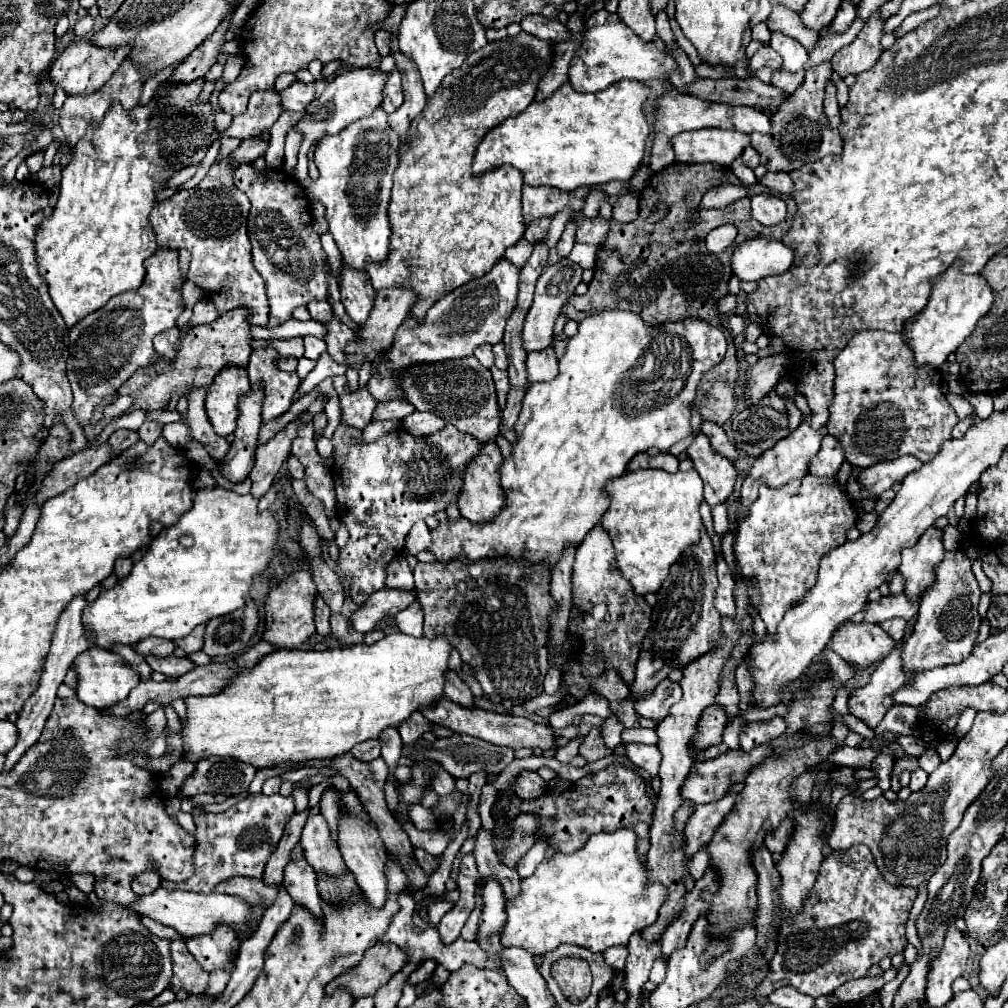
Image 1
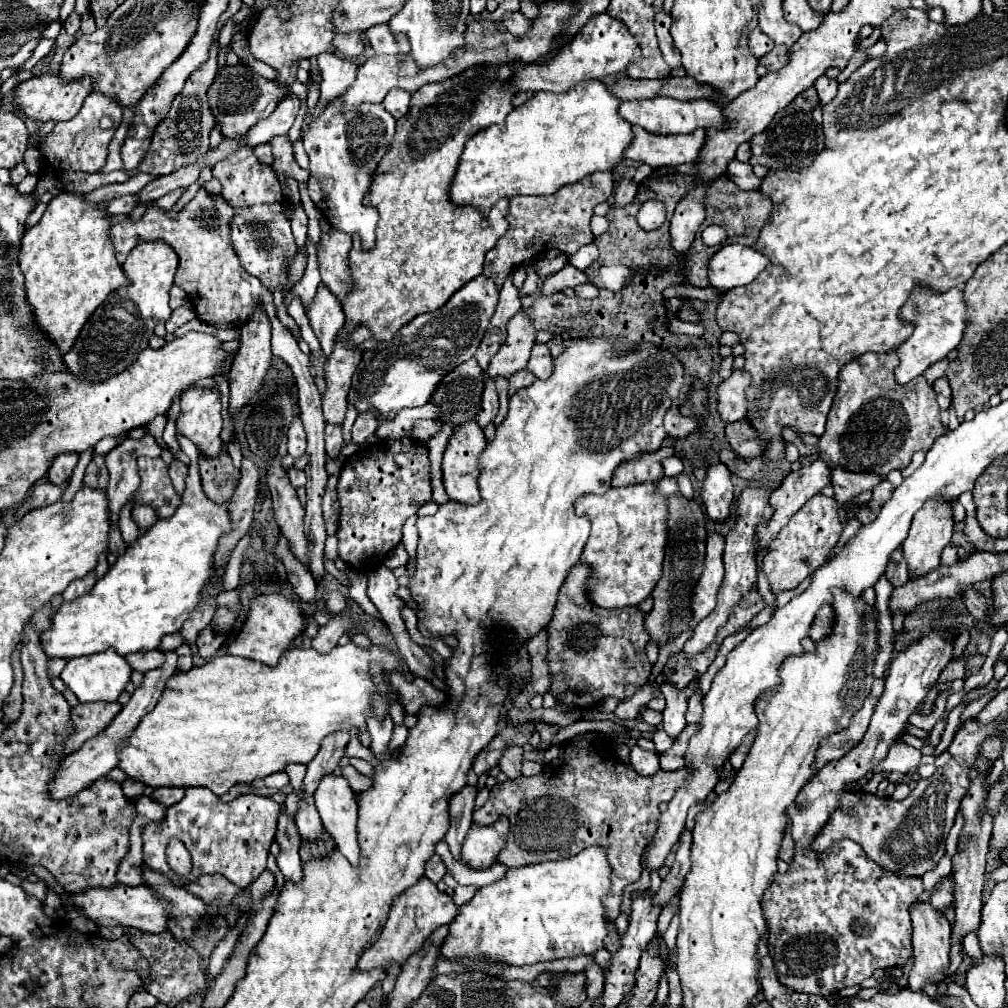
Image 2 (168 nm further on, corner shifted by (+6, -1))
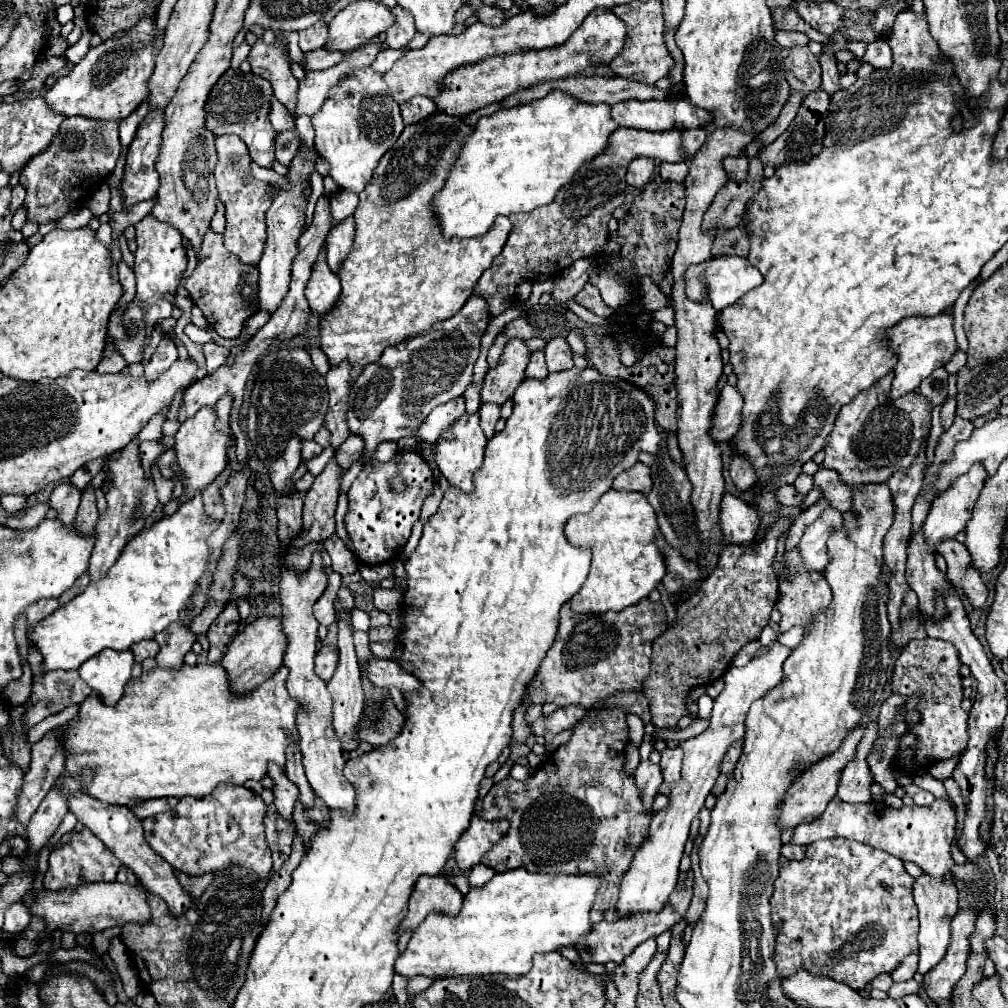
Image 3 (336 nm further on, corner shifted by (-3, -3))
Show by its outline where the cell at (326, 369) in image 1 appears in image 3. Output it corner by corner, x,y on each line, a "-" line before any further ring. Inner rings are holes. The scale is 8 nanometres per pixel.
339,192
331,198
331,226
337,226
339,222
343,222
347,216
353,214
353,210
357,208
359,198
353,196
351,192

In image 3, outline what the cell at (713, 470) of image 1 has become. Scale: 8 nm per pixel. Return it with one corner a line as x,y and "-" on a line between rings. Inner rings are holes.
727,492
721,504
721,530
723,544
743,544
753,542
759,528
759,516
741,498

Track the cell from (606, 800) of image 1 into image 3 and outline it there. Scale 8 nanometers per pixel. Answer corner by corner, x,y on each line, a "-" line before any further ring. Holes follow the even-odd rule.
625,696
621,700
621,708
595,708
599,710
597,720
579,720
573,726
573,736
567,744
561,744
545,762
539,770
535,770
527,780
517,782
513,778
505,778
497,782
489,794
483,798
483,802
475,806
475,814
487,820
495,818
507,818
511,822
509,834
501,838
497,846
493,846
485,856
483,864
497,870
497,872
507,872
515,868
523,868
529,872
547,872
547,874
557,874
557,872
599,872
603,882
597,892
597,900
591,908
591,920
593,922
615,922
619,920
619,912
615,908
619,900
619,888
625,872
629,870
635,852
641,848
645,838
649,836
649,822
653,818
651,810
645,810
641,792
635,784
635,778
625,774
625,744
628,735
627,714
639,714
643,722
649,722
649,702
645,696

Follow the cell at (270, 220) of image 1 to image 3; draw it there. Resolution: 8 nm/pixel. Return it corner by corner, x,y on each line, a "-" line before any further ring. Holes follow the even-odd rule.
219,136
215,142
215,148
219,154
217,168
215,168
215,182
217,182
219,198
223,200
223,204
227,208
227,226
225,226
225,234
223,234
225,248
229,252
233,252
243,264
257,266
259,258
263,254
265,240
267,240
265,212
277,198
279,188
273,188
267,182
259,182
259,180
251,178
251,172
249,172
251,158
249,158
245,142
239,136

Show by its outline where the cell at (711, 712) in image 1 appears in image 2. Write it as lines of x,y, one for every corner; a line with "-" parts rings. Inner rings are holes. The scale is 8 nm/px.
688,724
684,732
674,740
674,746
668,752
662,752
660,758
660,770
680,770
684,768
684,752
688,746
690,736
698,730
698,724

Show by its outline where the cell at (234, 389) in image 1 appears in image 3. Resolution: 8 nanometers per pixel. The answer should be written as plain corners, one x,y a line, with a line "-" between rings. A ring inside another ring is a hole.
203,406
193,418
187,418
175,436
175,452
177,452
177,464
187,476
183,502
189,500
195,492
203,490
211,480
215,480
229,464
229,448
233,446
233,436
223,434
215,426
217,412
213,406

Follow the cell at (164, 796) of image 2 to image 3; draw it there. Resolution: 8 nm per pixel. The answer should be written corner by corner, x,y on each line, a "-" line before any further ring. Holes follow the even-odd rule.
151,798
151,800
141,802
133,812
135,812
135,816
139,816
143,820
147,816
155,816
155,814
161,814
161,812
175,808
177,802
179,802
177,798

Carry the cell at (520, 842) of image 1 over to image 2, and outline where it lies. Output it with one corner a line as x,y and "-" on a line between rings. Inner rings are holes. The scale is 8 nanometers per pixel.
500,816
490,826
472,824
462,844
460,862
476,870
488,868
490,864
494,864
498,852
506,846
506,836
508,836
508,818
504,816

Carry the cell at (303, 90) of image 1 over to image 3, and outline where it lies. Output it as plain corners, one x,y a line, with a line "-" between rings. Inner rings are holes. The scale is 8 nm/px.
229,68
213,86
213,92
207,100
207,128
215,136
237,134
247,144
251,160
257,162
259,166
271,168
275,160
273,152
275,152
275,136
277,136
277,132
271,128
269,122
271,100
273,100
273,88
269,80
253,72
245,74
241,70

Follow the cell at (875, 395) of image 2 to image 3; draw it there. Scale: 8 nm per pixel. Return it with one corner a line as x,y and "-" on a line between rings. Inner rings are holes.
893,372
877,380
871,388
861,390
847,406
841,408
835,428
831,430
823,448
825,468
839,472
845,484
881,484
895,472
907,472
911,462
923,448
925,436
931,428
933,404
919,392
907,392
905,396
889,402

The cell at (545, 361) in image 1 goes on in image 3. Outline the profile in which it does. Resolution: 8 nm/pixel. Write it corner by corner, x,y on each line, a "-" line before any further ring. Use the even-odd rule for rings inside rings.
557,336
553,340
547,342
547,348
545,348
545,360
547,360
547,368
549,372
561,372
561,370
569,370
573,366
571,362
571,348
567,346
565,338
563,336

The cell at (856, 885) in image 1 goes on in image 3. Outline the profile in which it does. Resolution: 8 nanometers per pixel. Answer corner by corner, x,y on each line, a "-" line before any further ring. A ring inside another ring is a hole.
833,838
809,844
803,860
789,862
779,870
771,896
771,918
779,928
775,952
779,976
789,978
799,970
807,970
843,982
853,990
863,990
875,976
893,972
905,956
919,950
913,882
915,878
905,870
901,860
861,842

